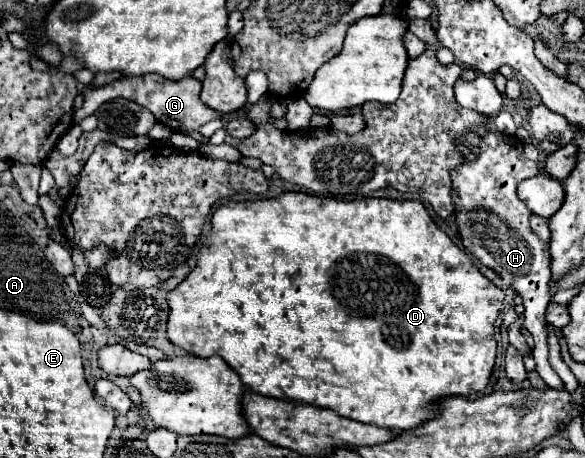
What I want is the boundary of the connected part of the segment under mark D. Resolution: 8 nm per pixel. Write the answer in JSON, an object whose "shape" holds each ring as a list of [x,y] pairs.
{"shape":[[[285,192],[277,198],[223,204],[213,212],[211,224],[213,228],[197,254],[193,272],[167,294],[167,338],[189,354],[201,358],[221,356],[253,392],[279,400],[315,404],[365,424],[377,424],[393,430],[413,430],[435,416],[433,410],[437,408],[433,406],[437,406],[437,402],[449,396],[469,396],[471,392],[481,392],[489,384],[497,352],[493,324],[503,306],[505,294],[477,270],[467,252],[455,246],[451,238],[437,228],[419,200],[369,197],[344,201],[303,192]]]}

